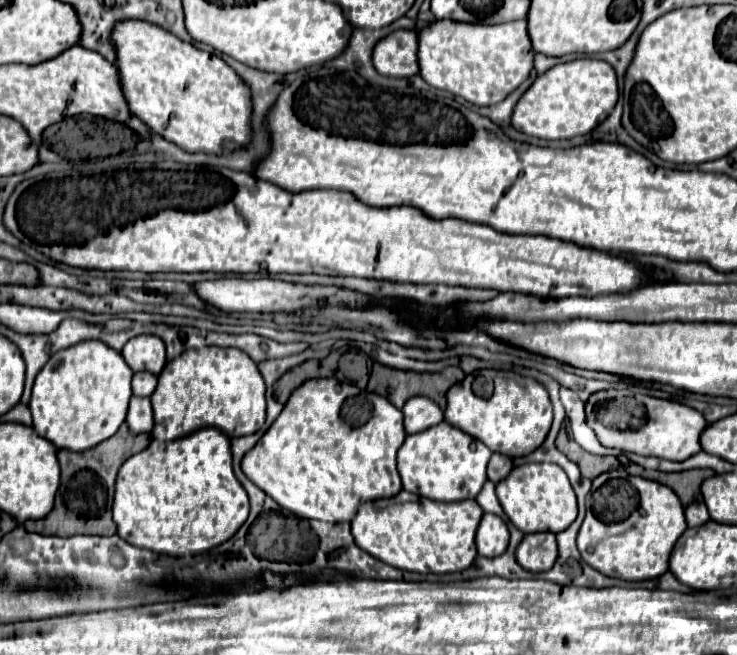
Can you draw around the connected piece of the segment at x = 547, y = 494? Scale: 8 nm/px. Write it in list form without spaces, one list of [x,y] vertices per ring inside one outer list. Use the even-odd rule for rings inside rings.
[[[522,464],[496,484],[496,496],[510,522],[524,534],[530,532],[560,532],[568,528],[578,514],[576,494],[568,476],[556,464]]]

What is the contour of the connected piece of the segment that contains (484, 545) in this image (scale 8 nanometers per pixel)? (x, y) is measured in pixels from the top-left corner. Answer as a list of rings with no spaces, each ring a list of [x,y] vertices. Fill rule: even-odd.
[[[484,514],[480,526],[476,530],[476,546],[478,554],[492,558],[500,556],[508,548],[508,526],[496,514]]]

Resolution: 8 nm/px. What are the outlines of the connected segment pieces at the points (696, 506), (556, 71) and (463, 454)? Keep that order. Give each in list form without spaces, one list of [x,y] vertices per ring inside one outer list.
[[[696,498],[692,504],[686,506],[686,520],[688,520],[688,526],[702,526],[710,520],[710,514],[708,514],[708,508],[704,504],[704,500]]]
[[[582,58],[558,64],[540,74],[518,100],[512,124],[518,132],[544,140],[568,140],[592,132],[602,124],[618,102],[618,80],[614,68],[604,60]]]
[[[440,422],[424,432],[406,436],[398,450],[398,472],[402,478],[402,488],[440,502],[454,502],[476,498],[486,482],[486,464],[492,452],[486,444],[472,438],[470,434]]]

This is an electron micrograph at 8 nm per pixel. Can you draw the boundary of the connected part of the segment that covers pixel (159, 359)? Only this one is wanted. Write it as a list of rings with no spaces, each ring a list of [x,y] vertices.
[[[140,334],[128,340],[128,344],[122,348],[122,356],[128,366],[134,368],[134,372],[148,370],[152,374],[160,374],[166,364],[166,344],[158,336]]]

